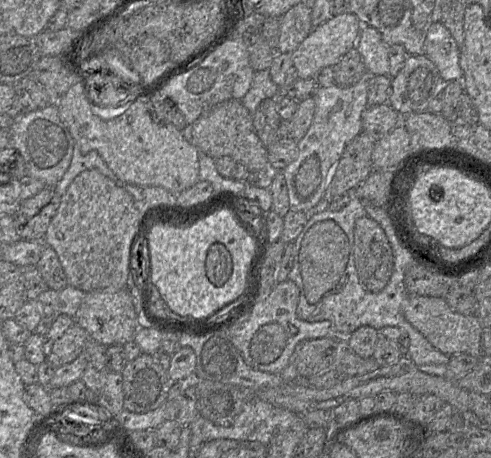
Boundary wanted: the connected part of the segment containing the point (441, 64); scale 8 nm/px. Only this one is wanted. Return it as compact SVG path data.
M430 22L424 32L424 54L437 67L442 85L462 81L460 49L449 30L441 22Z

